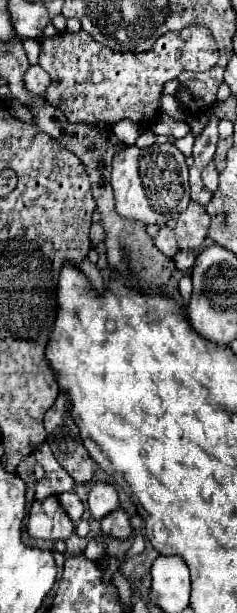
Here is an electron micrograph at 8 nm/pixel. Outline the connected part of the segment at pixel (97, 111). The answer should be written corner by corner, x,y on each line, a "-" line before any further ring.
188,26
180,32
168,32
160,36
148,52
142,52
142,54
112,52
110,48
96,44
92,36
88,36
86,32
78,32
78,34
60,32
52,38
40,40
40,66
52,78
52,84
48,86
48,92
46,92
46,100
54,108
60,108
70,122
100,122
102,120
106,124
116,124
124,118
130,118
138,124
150,124
158,116
158,100
162,96
164,82
178,78
178,74
184,70
194,70
194,72
208,70
216,64
216,60
218,60
216,42
212,40
210,32
200,26

